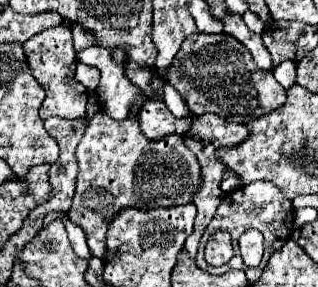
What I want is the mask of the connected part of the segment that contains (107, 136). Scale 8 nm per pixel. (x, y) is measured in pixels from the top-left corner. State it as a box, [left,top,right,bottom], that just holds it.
[69,91,203,259]

